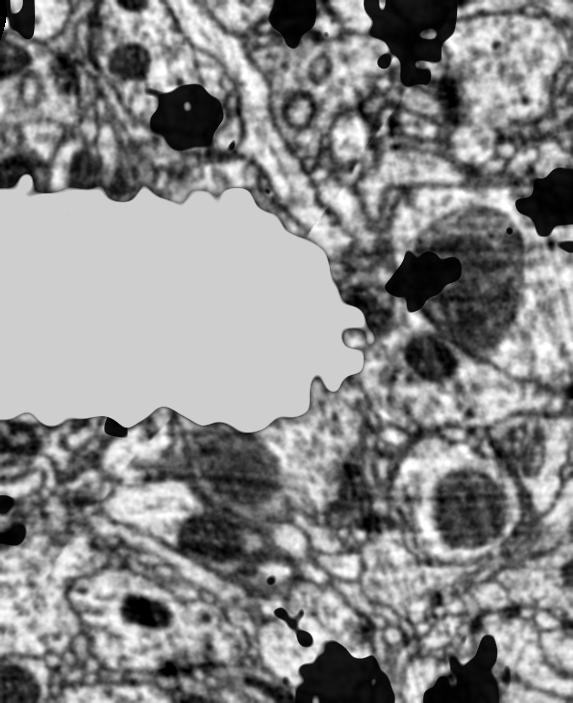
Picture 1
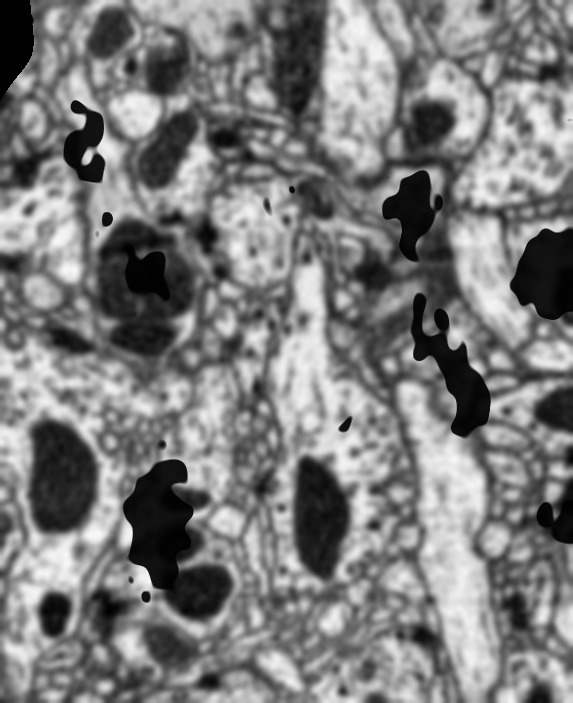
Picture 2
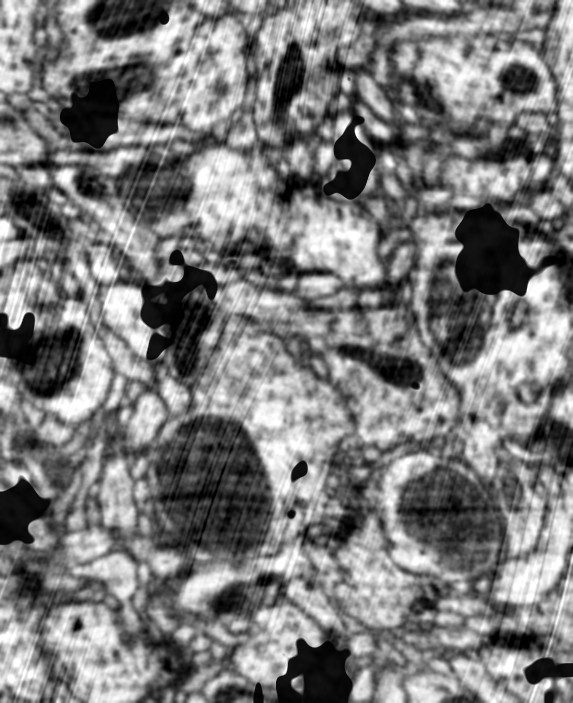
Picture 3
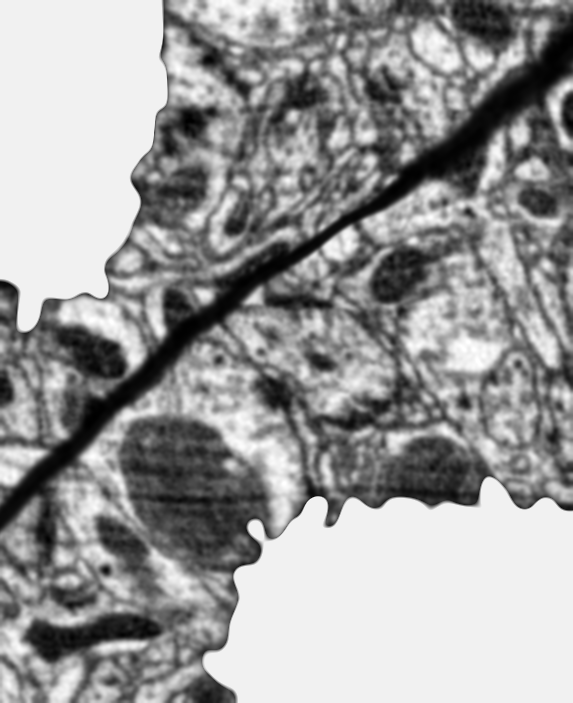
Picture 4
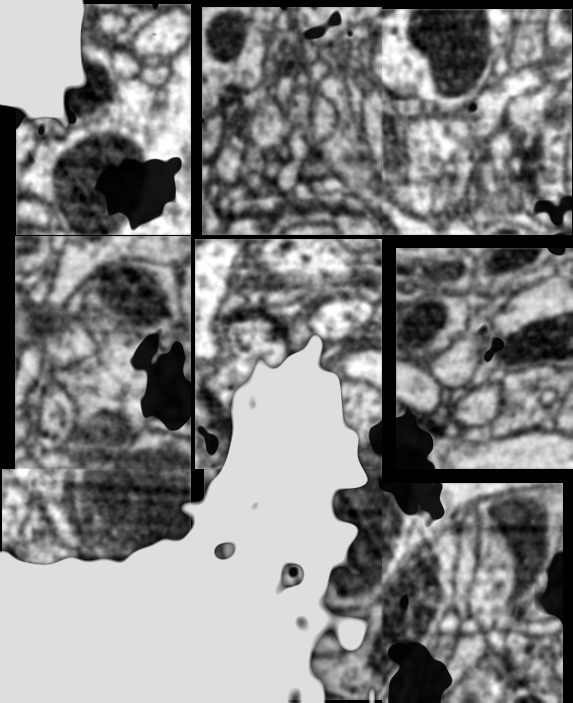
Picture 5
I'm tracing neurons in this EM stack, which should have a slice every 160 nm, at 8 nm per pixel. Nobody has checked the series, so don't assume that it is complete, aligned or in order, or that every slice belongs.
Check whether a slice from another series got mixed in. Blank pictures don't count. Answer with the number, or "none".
2

